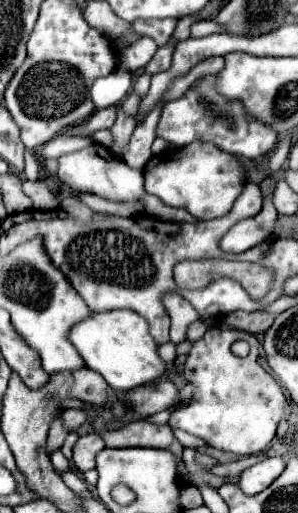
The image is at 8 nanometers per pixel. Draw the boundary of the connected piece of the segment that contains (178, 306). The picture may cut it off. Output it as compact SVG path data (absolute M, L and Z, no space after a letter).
M165 293L163 295L163 305L171 317L171 343L181 343L185 341L185 331L189 323L197 321L199 315L197 311L177 293Z

